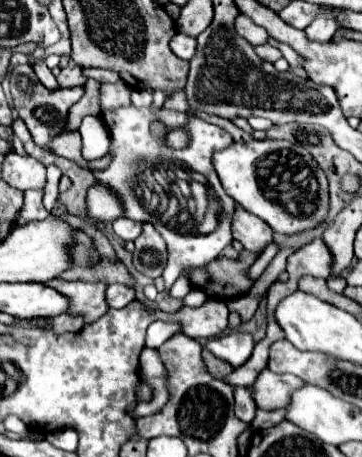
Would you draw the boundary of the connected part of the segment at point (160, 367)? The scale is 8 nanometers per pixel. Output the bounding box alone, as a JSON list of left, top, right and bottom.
[134,347,168,417]

